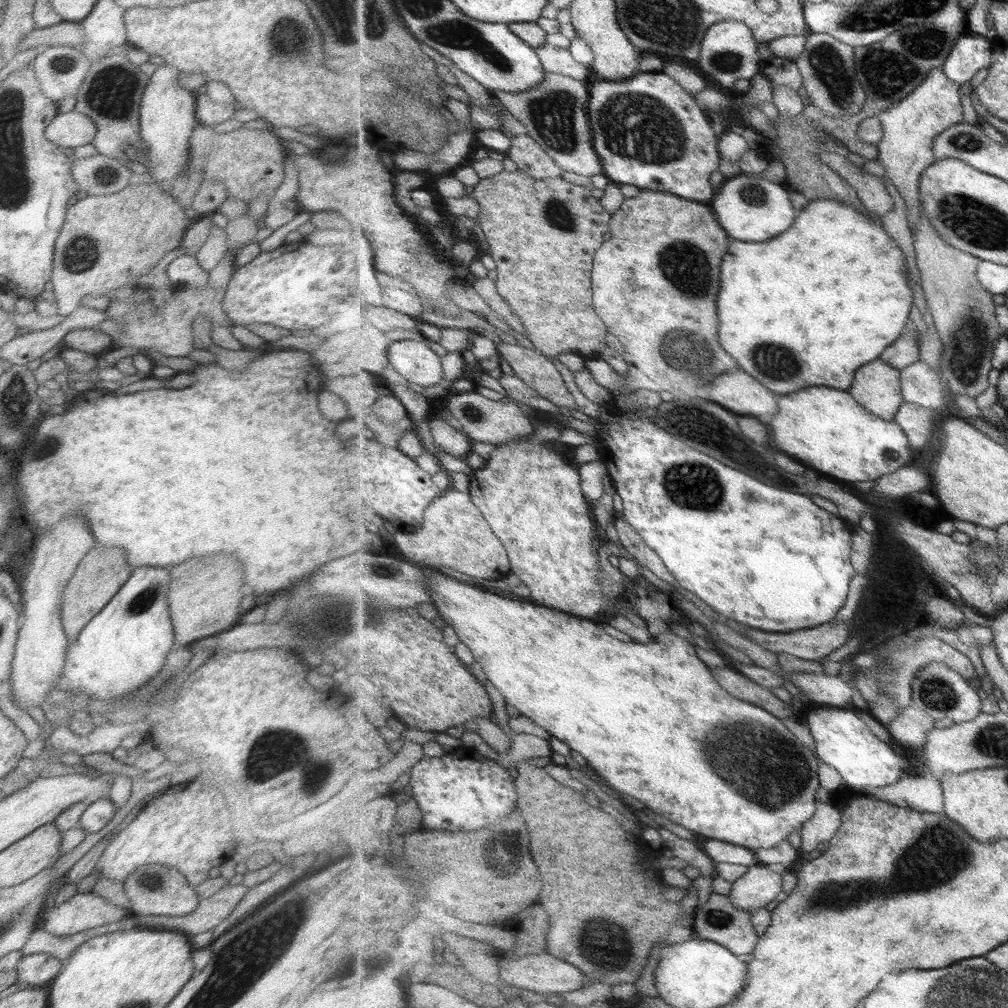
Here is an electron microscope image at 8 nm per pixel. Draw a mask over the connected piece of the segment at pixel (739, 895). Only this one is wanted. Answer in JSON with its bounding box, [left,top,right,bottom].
[730,864,784,912]

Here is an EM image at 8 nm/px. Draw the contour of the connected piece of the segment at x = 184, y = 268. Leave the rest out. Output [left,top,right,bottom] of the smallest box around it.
[166,254,209,287]

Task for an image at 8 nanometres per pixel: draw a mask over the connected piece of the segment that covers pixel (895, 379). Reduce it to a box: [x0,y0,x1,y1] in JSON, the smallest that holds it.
[849,359,906,422]

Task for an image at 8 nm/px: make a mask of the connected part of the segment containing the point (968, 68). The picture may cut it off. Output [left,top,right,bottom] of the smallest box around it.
[944,34,994,84]

